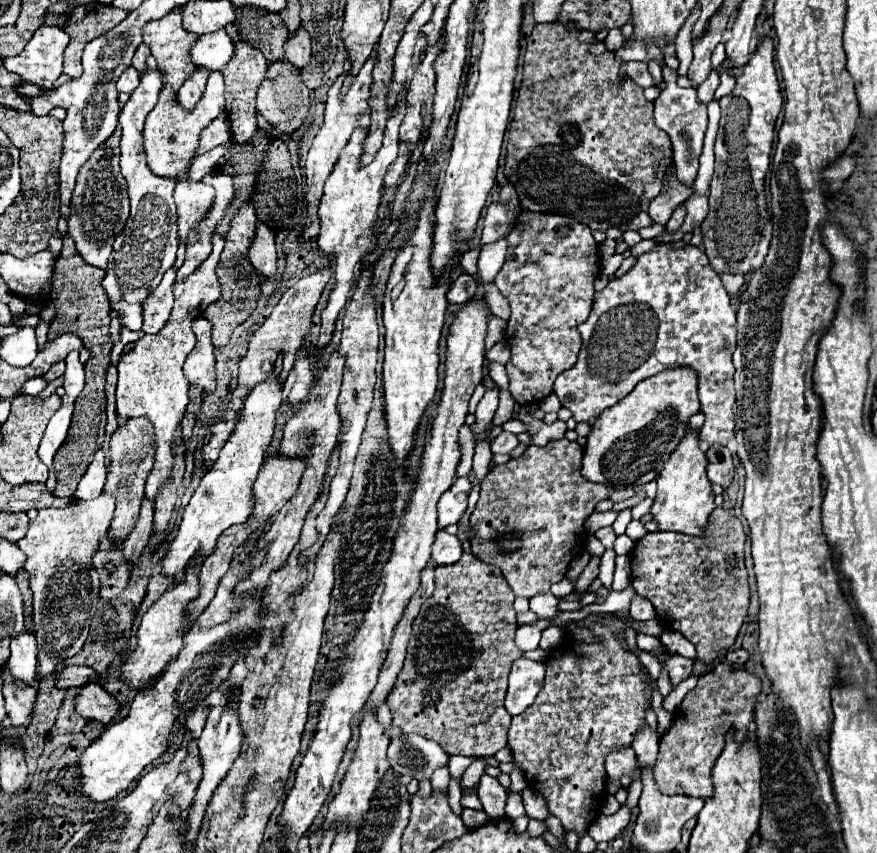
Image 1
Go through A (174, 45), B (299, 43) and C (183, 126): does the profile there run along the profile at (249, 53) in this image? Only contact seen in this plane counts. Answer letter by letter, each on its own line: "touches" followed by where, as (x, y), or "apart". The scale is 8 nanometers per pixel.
A: apart
B: apart
C: touches (224, 89)

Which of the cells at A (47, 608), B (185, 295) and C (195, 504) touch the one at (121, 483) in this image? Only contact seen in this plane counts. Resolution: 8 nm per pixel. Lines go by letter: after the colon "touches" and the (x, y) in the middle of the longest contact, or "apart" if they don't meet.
A: touches (114, 509)
B: touches (153, 445)
C: apart

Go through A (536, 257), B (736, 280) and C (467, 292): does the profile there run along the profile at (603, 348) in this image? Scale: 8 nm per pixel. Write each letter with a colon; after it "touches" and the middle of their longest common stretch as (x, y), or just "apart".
A: touches (581, 343)
B: touches (723, 286)
C: apart

